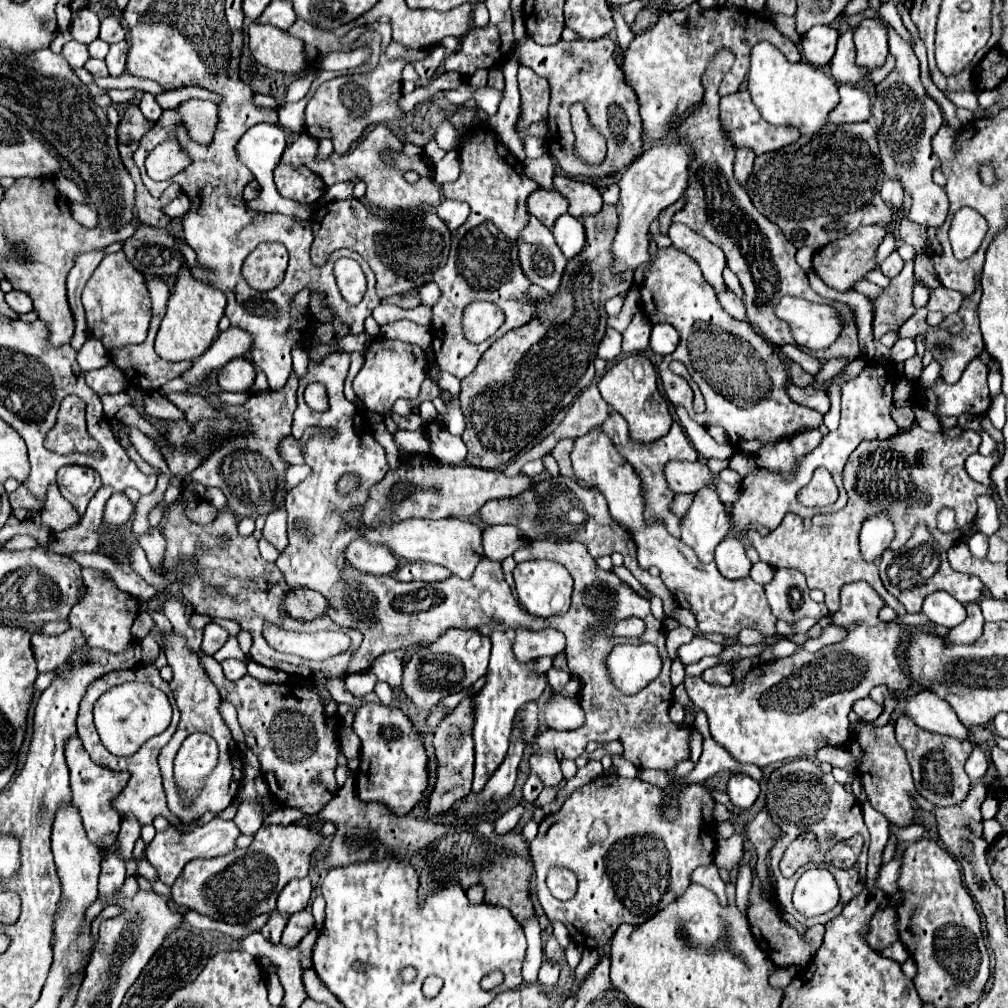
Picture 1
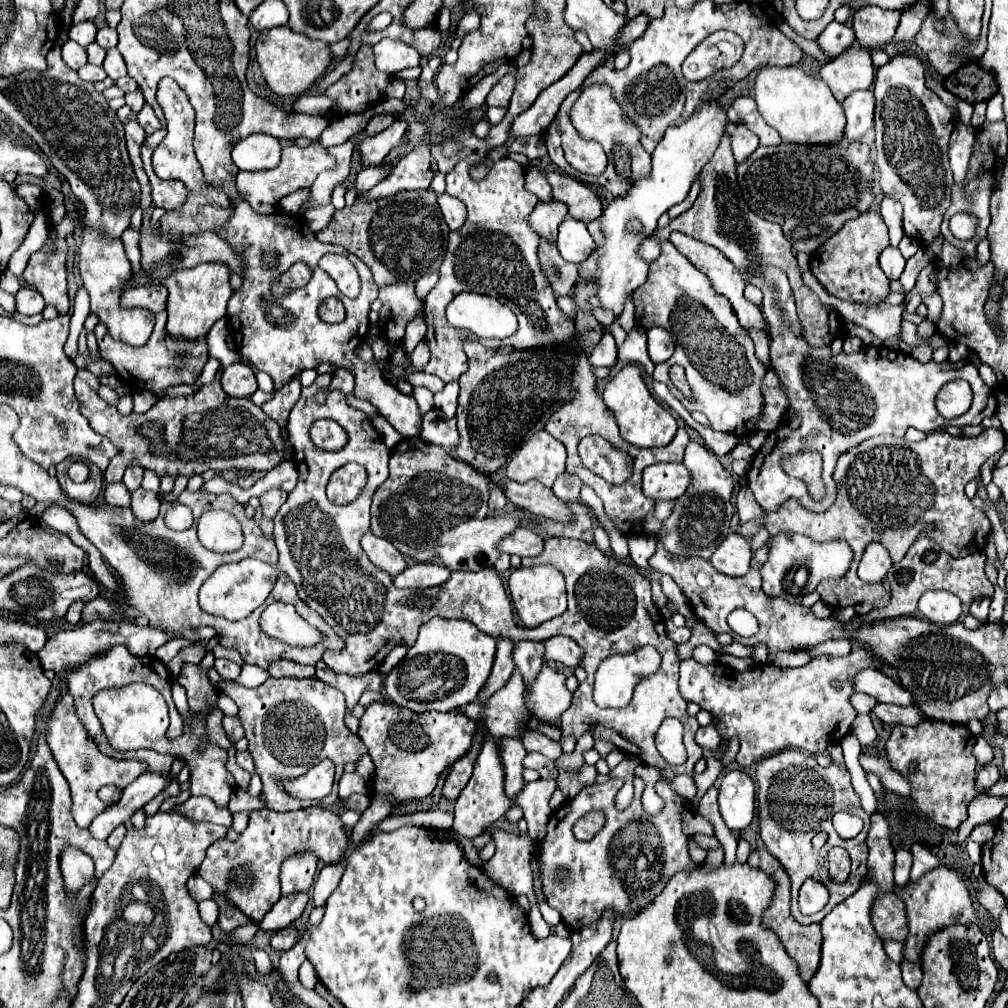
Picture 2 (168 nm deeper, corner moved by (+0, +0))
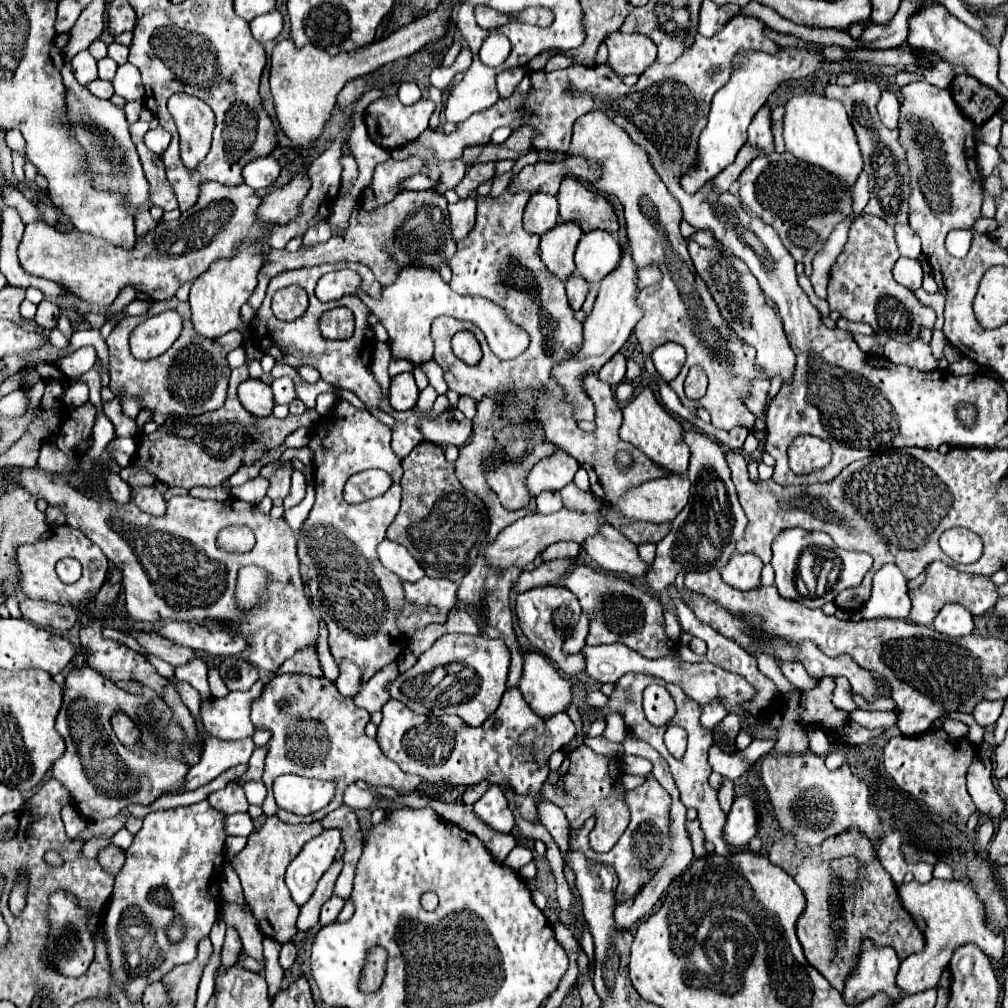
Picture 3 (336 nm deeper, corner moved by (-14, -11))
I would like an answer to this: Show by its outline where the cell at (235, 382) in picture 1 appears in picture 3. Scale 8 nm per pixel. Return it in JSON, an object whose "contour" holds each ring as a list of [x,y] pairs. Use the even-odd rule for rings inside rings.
{"contour":[[[248,377],[246,381],[242,381],[240,387],[238,387],[238,397],[240,397],[242,407],[248,413],[252,413],[256,417],[272,415],[274,397],[272,397],[270,385],[266,385],[262,379]]]}

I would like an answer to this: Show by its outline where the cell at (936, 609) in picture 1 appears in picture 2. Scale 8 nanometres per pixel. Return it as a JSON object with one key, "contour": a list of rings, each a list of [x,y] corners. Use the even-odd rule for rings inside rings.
{"contour":[[[928,590],[918,602],[918,614],[934,624],[946,626],[946,624],[958,622],[962,614],[962,604],[950,592]]]}

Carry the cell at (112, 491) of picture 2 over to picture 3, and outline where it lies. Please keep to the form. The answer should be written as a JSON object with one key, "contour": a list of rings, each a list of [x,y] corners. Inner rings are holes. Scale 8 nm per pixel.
{"contour":[[[106,473],[106,485],[108,485],[108,493],[116,503],[130,503],[132,501],[132,487],[128,483],[124,483],[120,479],[118,473]]]}

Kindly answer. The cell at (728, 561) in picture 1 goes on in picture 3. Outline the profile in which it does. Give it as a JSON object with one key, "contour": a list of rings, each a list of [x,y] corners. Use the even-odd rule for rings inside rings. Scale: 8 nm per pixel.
{"contour":[[[734,553],[722,569],[722,579],[740,591],[750,591],[760,585],[762,561],[754,553]]]}

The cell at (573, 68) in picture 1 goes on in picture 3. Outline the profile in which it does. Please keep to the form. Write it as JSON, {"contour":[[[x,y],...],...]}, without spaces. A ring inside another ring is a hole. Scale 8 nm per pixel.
{"contour":[[[590,111],[574,123],[572,145],[566,155],[578,155],[584,157],[590,165],[602,167],[602,175],[600,179],[592,181],[592,187],[614,195],[624,205],[628,239],[632,243],[636,265],[646,267],[656,261],[662,269],[662,281],[642,289],[638,295],[644,317],[638,321],[634,333],[642,345],[642,351],[650,354],[666,342],[680,343],[686,349],[686,365],[684,371],[674,381],[670,381],[670,387],[678,393],[682,405],[688,409],[704,407],[712,415],[712,423],[718,429],[730,431],[734,427],[746,427],[752,431],[756,417],[748,411],[744,399],[752,379],[762,377],[762,371],[754,367],[756,351],[754,347],[742,343],[738,335],[734,335],[734,329],[726,323],[726,319],[722,319],[706,283],[702,283],[702,277],[694,271],[686,249],[688,243],[680,235],[682,209],[654,171],[646,151],[642,151],[642,147],[638,147],[626,135],[626,131],[622,131],[622,127],[618,127],[604,111]],[[692,365],[704,367],[710,381],[706,395],[698,401],[688,401],[682,391],[686,373]]]}

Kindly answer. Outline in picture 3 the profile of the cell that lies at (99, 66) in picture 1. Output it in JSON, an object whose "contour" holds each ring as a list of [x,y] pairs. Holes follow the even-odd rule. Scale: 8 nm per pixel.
{"contour":[[[104,79],[92,81],[92,83],[88,85],[88,89],[90,89],[92,95],[96,95],[96,97],[100,97],[100,99],[110,99],[110,97],[114,95],[112,83],[110,83],[110,81],[104,81]]]}

